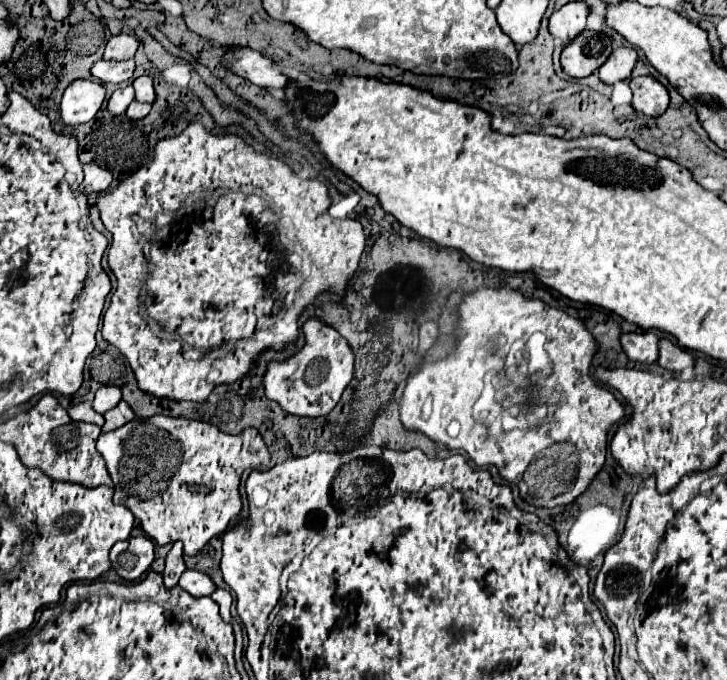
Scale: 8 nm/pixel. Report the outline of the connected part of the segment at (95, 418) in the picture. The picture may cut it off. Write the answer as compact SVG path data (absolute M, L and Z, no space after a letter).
M90 403L74 405L74 407L68 409L68 413L74 421L86 421L86 423L94 423L94 425L100 425L100 427L104 425L104 417L100 413L96 413Z

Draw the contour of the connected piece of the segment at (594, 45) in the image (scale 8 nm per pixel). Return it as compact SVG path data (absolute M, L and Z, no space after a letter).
M582 31L562 51L562 69L574 79L592 75L612 53L612 43L604 33Z

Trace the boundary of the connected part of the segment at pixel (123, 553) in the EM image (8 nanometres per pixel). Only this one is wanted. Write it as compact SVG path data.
M130 537L118 541L110 551L110 561L122 579L136 581L154 561L154 543L148 537Z

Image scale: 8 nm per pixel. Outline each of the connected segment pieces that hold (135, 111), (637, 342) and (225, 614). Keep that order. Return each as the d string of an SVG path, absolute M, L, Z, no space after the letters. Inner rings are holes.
M134 101L134 103L128 107L126 117L128 117L128 119L142 119L142 117L146 117L146 115L150 113L150 109L152 109L152 103L140 103L140 101Z
M652 331L622 335L622 347L624 347L626 355L632 361L640 361L640 363L648 363L648 365L658 361L658 341L660 341L660 337L654 335Z
M216 589L212 595L210 595L218 605L220 605L220 617L226 621L226 623L232 623L232 615L230 615L230 605L232 605L232 595L230 591L226 589Z

